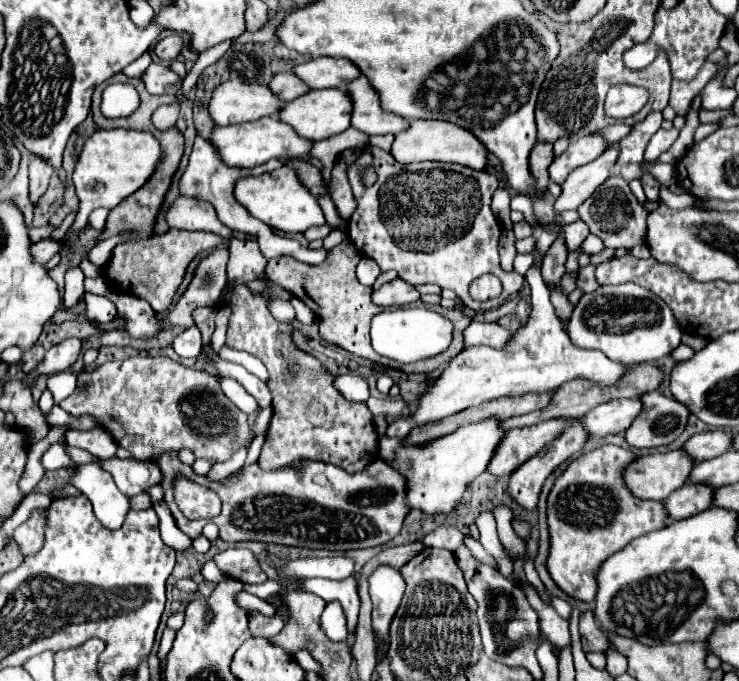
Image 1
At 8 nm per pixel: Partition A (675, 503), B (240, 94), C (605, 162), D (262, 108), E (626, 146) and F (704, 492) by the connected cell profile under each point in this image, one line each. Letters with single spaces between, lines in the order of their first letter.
A F
B D
C
E

